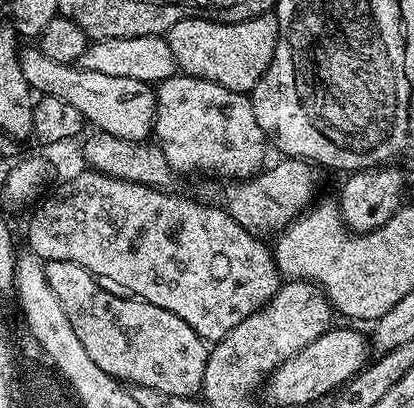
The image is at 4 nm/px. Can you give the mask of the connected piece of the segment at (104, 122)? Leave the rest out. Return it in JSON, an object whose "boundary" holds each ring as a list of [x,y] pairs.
{"boundary":[[[37,46],[20,47],[19,61],[25,73],[25,82],[36,92],[53,98],[61,98],[61,102],[69,102],[76,110],[81,110],[84,121],[105,134],[113,134],[113,138],[143,142],[152,135],[155,127],[155,88],[145,82],[137,82],[137,78],[113,78],[110,74],[101,74],[98,70],[89,70],[82,66],[72,66],[53,62],[53,58],[45,58],[45,54]]]}

